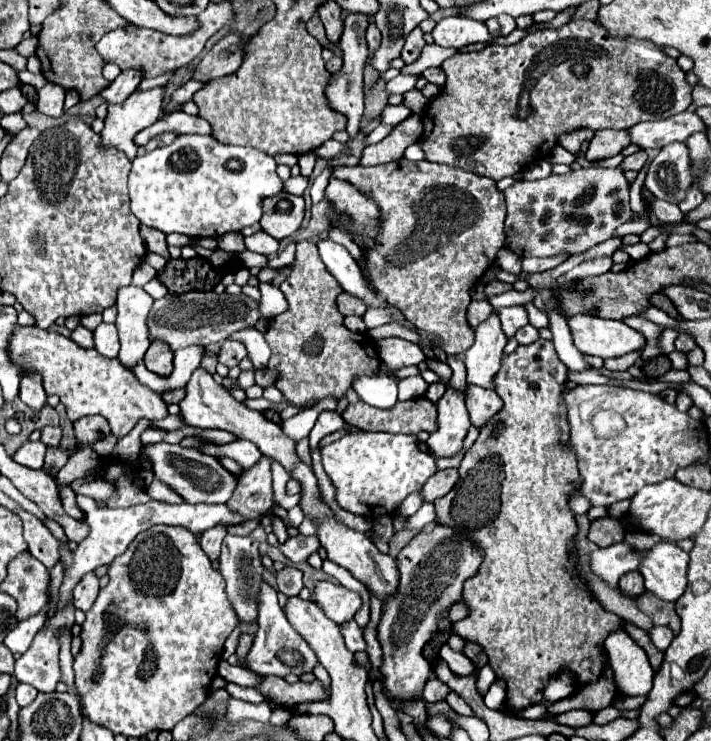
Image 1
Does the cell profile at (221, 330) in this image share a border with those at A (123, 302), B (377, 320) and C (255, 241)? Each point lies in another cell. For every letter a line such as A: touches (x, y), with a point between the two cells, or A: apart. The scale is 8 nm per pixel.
A: touches (146, 321)
B: apart
C: apart

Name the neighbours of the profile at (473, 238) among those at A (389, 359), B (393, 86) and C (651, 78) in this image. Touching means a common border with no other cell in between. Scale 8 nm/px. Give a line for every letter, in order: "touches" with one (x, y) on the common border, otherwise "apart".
A: touches (412, 342)
B: apart
C: touches (461, 169)

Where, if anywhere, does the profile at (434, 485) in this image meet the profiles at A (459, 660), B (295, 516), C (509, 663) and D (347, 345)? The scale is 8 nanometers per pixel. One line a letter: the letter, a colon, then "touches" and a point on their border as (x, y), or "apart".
A: apart
B: apart
C: touches (451, 488)
D: apart

